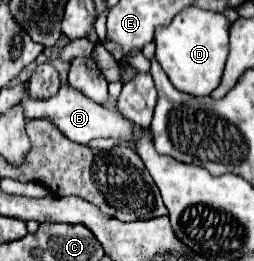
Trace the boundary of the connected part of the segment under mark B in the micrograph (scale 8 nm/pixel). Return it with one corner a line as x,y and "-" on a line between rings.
61,86
61,90
47,98
47,100
33,100
29,94
23,96
21,100
23,110
25,110
25,118
47,118
51,120
69,140
79,142
79,144
87,144
93,138
113,138
119,144
131,144
133,142
133,124
129,120
125,120
121,114
99,106
97,102
93,102
91,98
87,98
85,94
81,94
79,90
75,90
73,86

